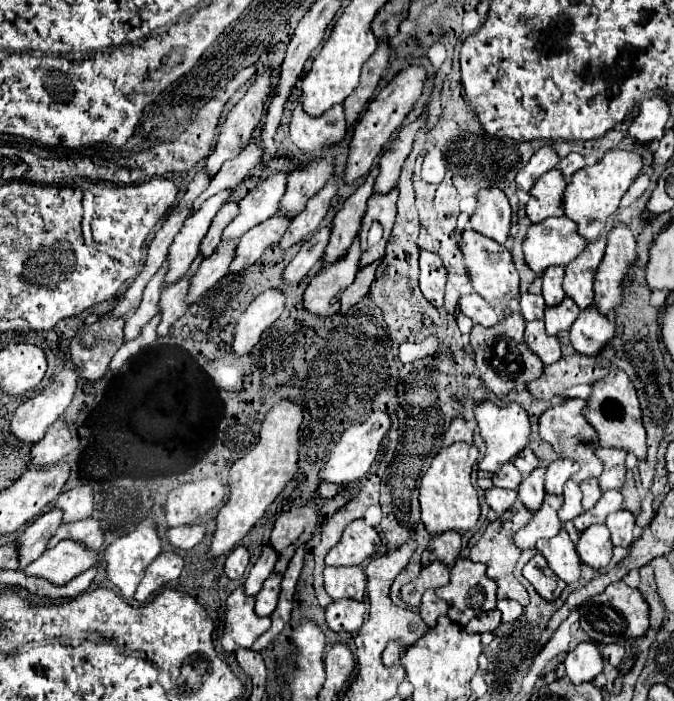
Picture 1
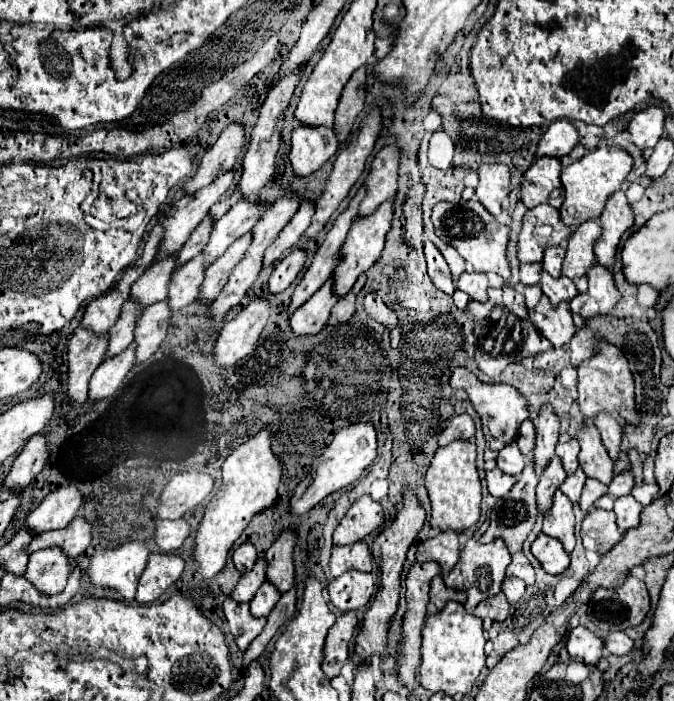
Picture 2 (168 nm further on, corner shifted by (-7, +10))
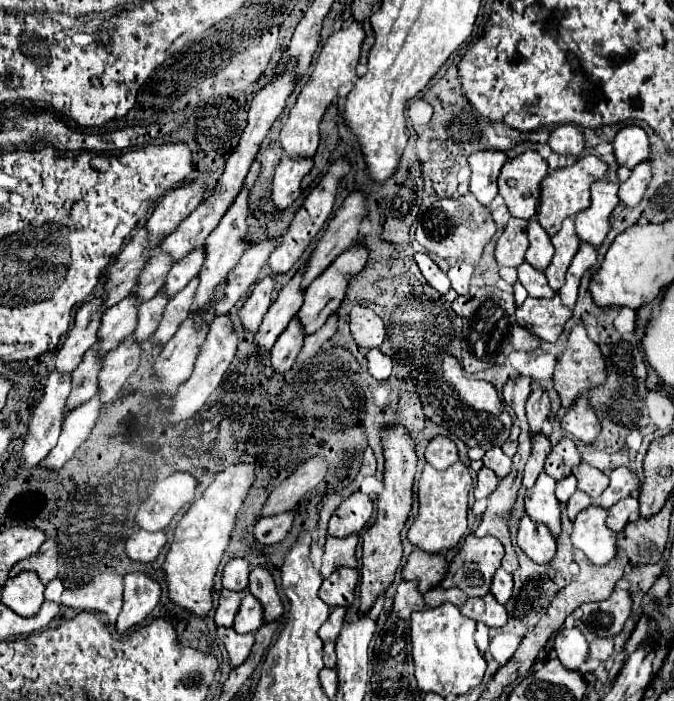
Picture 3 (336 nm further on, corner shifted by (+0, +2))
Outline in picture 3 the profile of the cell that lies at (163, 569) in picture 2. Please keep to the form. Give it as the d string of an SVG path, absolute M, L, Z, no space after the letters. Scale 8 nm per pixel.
M147 572L125 574L125 594L123 610L117 618L117 632L127 632L131 626L139 624L147 614L159 604L161 584Z

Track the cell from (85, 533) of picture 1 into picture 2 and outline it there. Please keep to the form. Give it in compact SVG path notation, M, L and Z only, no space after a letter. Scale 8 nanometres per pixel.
M76 516L64 530L52 530L52 532L42 532L40 536L34 536L30 546L28 546L28 554L42 550L42 548L60 548L70 560L74 560L76 556L80 556L92 542L92 534L90 534L90 524Z

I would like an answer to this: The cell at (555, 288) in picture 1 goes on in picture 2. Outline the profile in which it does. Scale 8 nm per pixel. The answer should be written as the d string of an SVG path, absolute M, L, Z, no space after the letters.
M564 244L552 246L544 250L544 258L542 258L542 266L550 276L562 276L560 266L562 266L562 258L564 258Z

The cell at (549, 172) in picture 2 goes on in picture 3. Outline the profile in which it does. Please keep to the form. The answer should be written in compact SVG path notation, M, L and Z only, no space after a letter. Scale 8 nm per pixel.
M527 150L507 160L499 174L499 194L515 218L535 220L541 200L541 180L549 174L547 162L539 152Z

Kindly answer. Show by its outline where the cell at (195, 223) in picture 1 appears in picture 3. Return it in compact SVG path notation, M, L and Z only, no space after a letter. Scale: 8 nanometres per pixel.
M129 296L115 304L113 308L105 310L101 326L99 326L99 338L103 342L99 356L105 356L109 350L113 350L125 336L129 336L137 326L137 296Z

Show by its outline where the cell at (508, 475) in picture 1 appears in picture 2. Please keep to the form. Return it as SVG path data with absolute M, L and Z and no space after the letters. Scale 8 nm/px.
M510 442L508 446L504 446L504 448L498 452L496 464L498 464L498 468L500 468L502 472L512 474L512 476L518 476L518 474L524 470L526 458L524 458L522 452L518 450L516 442Z

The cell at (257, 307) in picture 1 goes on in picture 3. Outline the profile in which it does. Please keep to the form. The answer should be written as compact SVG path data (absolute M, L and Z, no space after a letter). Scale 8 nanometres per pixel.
M217 316L211 324L211 330L207 334L207 340L201 348L201 354L195 362L195 370L193 374L185 380L185 384L181 384L181 392L177 392L177 400L171 408L171 416L169 416L169 422L179 422L179 420L185 420L189 416L193 416L205 402L207 398L211 396L211 392L221 384L223 380L223 374L227 372L235 352L237 352L237 344L239 344L239 336L233 332L233 322L229 316Z

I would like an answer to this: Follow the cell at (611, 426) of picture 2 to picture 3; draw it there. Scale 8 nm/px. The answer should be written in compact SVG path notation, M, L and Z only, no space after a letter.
M581 394L579 400L575 402L575 406L563 416L561 426L565 432L569 432L575 440L579 440L583 444L593 444L601 434L599 418L585 394Z

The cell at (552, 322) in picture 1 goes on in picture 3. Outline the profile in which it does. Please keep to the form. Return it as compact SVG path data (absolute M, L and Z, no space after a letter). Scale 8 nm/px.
M527 262L517 268L517 274L519 274L519 282L525 286L531 298L553 298L557 294L553 288L549 288L545 274L531 268Z

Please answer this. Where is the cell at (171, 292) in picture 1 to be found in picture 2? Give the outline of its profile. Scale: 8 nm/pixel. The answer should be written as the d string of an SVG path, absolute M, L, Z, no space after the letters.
M166 300L160 304L152 304L152 308L146 308L140 314L134 330L134 344L136 344L134 364L148 360L160 348L162 340L166 338L168 320L170 320L170 308Z

